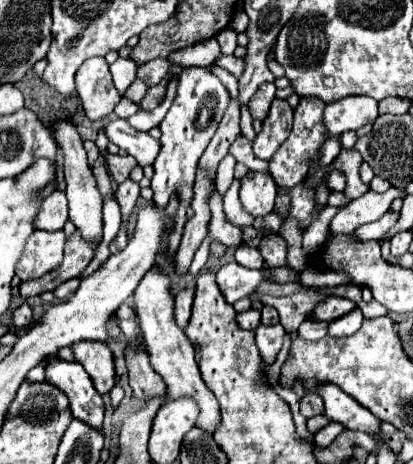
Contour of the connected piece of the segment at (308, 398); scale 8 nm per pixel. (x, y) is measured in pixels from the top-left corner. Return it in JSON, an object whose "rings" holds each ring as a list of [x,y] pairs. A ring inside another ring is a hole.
{"rings":[[[307,392],[307,394],[301,398],[301,414],[303,414],[305,418],[317,416],[317,414],[325,414],[325,404],[323,404],[321,396],[315,394],[315,392]]]}

